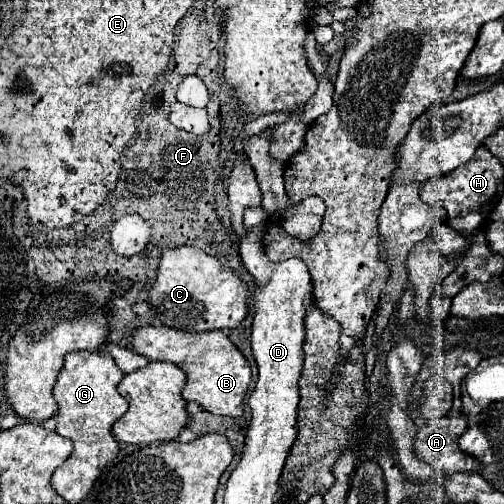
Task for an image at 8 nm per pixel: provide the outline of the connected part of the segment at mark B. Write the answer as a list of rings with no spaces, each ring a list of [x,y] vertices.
[[[141,327],[133,335],[133,349],[149,361],[169,361],[183,369],[187,383],[181,395],[185,401],[193,401],[213,415],[243,415],[243,399],[251,383],[251,369],[223,331],[183,333],[169,327]]]

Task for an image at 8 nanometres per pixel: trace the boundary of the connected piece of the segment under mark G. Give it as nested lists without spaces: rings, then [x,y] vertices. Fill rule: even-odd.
[[[75,351],[65,357],[65,365],[53,387],[53,397],[59,405],[57,411],[57,433],[71,439],[75,447],[71,457],[53,471],[51,487],[69,503],[81,503],[99,473],[107,463],[111,463],[117,453],[117,441],[111,435],[111,425],[127,411],[127,401],[119,395],[117,385],[123,379],[123,371],[115,365],[113,357],[101,351]]]

